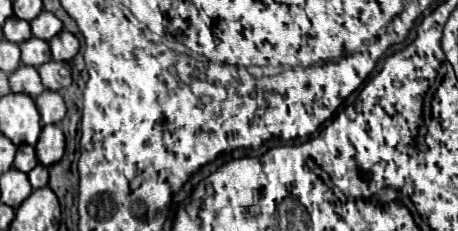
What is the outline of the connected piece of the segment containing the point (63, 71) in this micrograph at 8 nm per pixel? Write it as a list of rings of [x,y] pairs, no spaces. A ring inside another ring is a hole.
[[[54,60],[40,66],[38,74],[42,78],[42,84],[48,90],[60,90],[60,88],[68,87],[72,83],[71,71],[67,64],[54,62]]]

